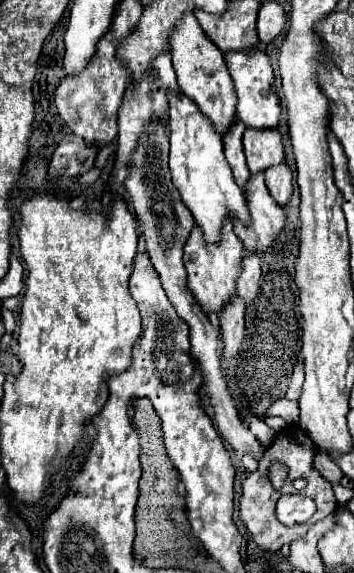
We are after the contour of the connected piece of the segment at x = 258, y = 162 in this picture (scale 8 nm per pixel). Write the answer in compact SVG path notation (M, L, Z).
M247 128L243 134L243 146L251 174L257 174L259 170L267 170L277 162L283 162L285 158L281 134L275 128L273 130Z

